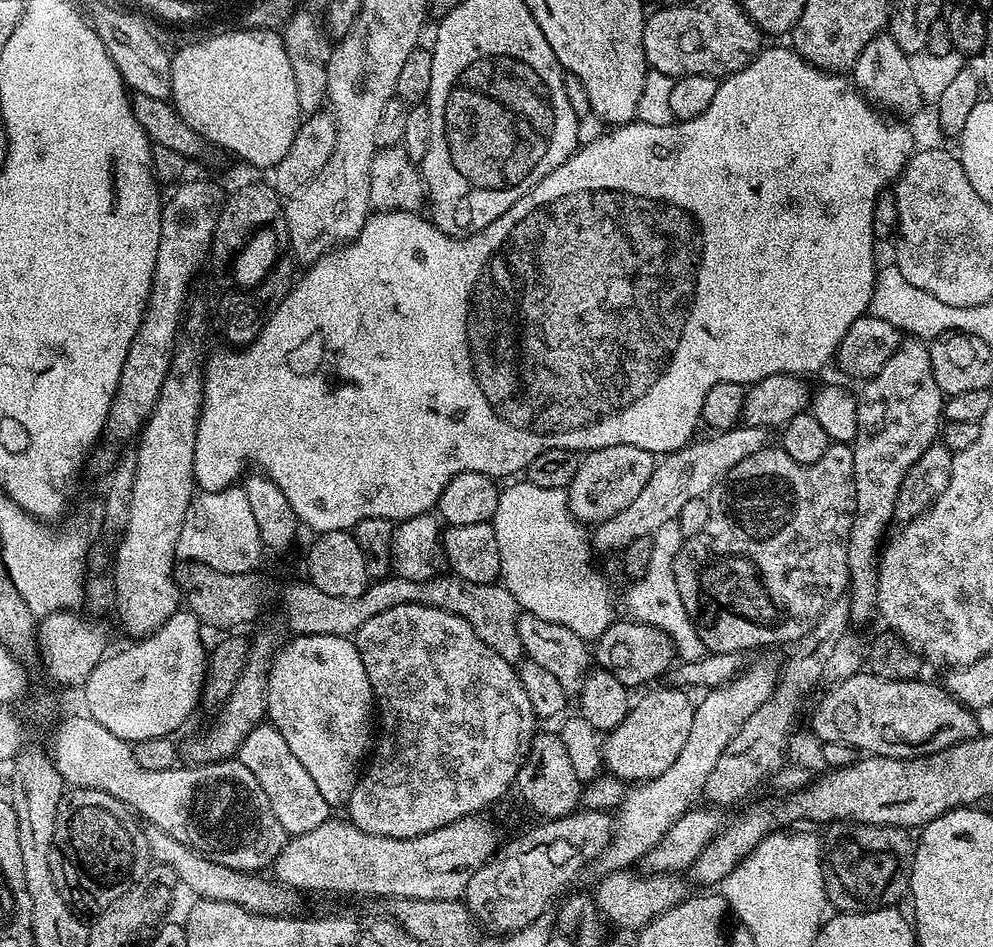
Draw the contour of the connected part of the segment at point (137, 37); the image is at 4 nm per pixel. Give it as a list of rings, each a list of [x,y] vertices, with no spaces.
[[[96,4],[90,12],[92,29],[102,38],[118,74],[122,74],[125,88],[135,94],[146,94],[146,98],[168,100],[172,94],[170,70],[172,69],[171,51],[160,45],[160,40],[148,29],[148,24],[140,16],[127,16],[120,8],[111,8],[108,4]]]

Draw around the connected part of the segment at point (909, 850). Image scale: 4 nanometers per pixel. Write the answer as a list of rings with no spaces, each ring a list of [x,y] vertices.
[[[833,822],[827,825],[822,836],[822,870],[824,871],[824,892],[828,895],[828,904],[836,907],[837,913],[845,912],[870,912],[874,908],[890,908],[899,905],[900,899],[907,897],[910,892],[910,873],[912,871],[912,854],[914,851],[914,840],[905,829],[894,826],[882,826],[881,824],[853,824],[851,822]]]

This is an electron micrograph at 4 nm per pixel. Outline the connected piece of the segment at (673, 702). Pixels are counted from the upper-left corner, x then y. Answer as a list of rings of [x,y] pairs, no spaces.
[[[665,686],[665,688],[656,688],[653,687],[651,690],[653,692],[648,692],[644,697],[641,698],[640,701],[633,703],[631,707],[628,709],[628,713],[626,714],[626,718],[622,718],[622,722],[618,722],[618,726],[613,728],[611,732],[607,733],[603,737],[602,740],[602,764],[605,769],[611,775],[617,776],[622,781],[625,782],[643,782],[645,780],[653,780],[654,778],[658,778],[658,774],[664,773],[666,770],[670,770],[670,765],[678,759],[678,753],[682,751],[682,745],[686,742],[686,737],[690,735],[690,722],[692,721],[692,710],[694,707],[694,700],[691,700],[689,693],[687,691],[674,688],[671,686]]]

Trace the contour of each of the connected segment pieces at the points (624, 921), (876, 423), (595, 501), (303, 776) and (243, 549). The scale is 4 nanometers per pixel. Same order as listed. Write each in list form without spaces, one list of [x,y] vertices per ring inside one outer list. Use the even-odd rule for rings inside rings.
[[[636,870],[612,872],[608,876],[599,877],[594,899],[600,907],[600,915],[609,925],[617,924],[620,928],[639,930],[650,923],[654,917],[660,916],[675,904],[681,904],[689,895],[690,889],[684,885],[684,876],[670,872],[654,872],[641,874]]]
[[[904,338],[900,349],[878,370],[878,374],[859,389],[856,397],[858,406],[858,434],[852,439],[854,454],[854,494],[856,495],[856,513],[848,539],[848,575],[850,587],[846,595],[850,602],[850,618],[853,625],[864,624],[878,612],[878,582],[880,581],[880,553],[885,543],[884,531],[888,523],[896,516],[896,503],[902,482],[906,474],[926,454],[932,444],[937,443],[942,432],[942,413],[945,395],[938,382],[934,382],[934,370],[930,366],[929,345],[915,338]]]
[[[606,446],[591,449],[581,459],[578,474],[574,474],[574,482],[570,482],[566,490],[573,513],[585,525],[595,526],[618,514],[618,510],[626,510],[626,506],[630,506],[630,502],[638,498],[642,486],[650,482],[650,474],[656,465],[653,453],[638,450],[638,446]]]
[[[261,722],[246,738],[246,742],[240,744],[238,759],[254,778],[258,778],[258,786],[270,798],[270,810],[274,810],[274,818],[282,822],[285,832],[292,836],[306,834],[306,830],[314,830],[314,826],[322,826],[322,822],[330,819],[330,805],[326,798],[322,798],[322,790],[314,783],[314,778],[306,774],[302,762],[294,758],[290,746],[286,746],[286,740],[271,723]]]
[[[243,487],[224,488],[221,492],[193,495],[182,522],[182,534],[176,543],[177,553],[185,561],[205,564],[218,572],[251,572],[262,555],[258,525],[254,522]]]

